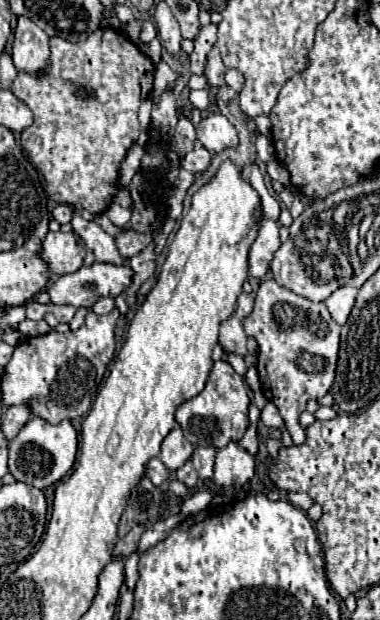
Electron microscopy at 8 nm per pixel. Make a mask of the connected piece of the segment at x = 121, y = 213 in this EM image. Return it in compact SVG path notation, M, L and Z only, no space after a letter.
M111 203L109 209L107 209L105 213L107 213L107 217L109 217L117 227L125 227L125 225L129 225L131 209L125 209L125 207L117 205L117 203Z

